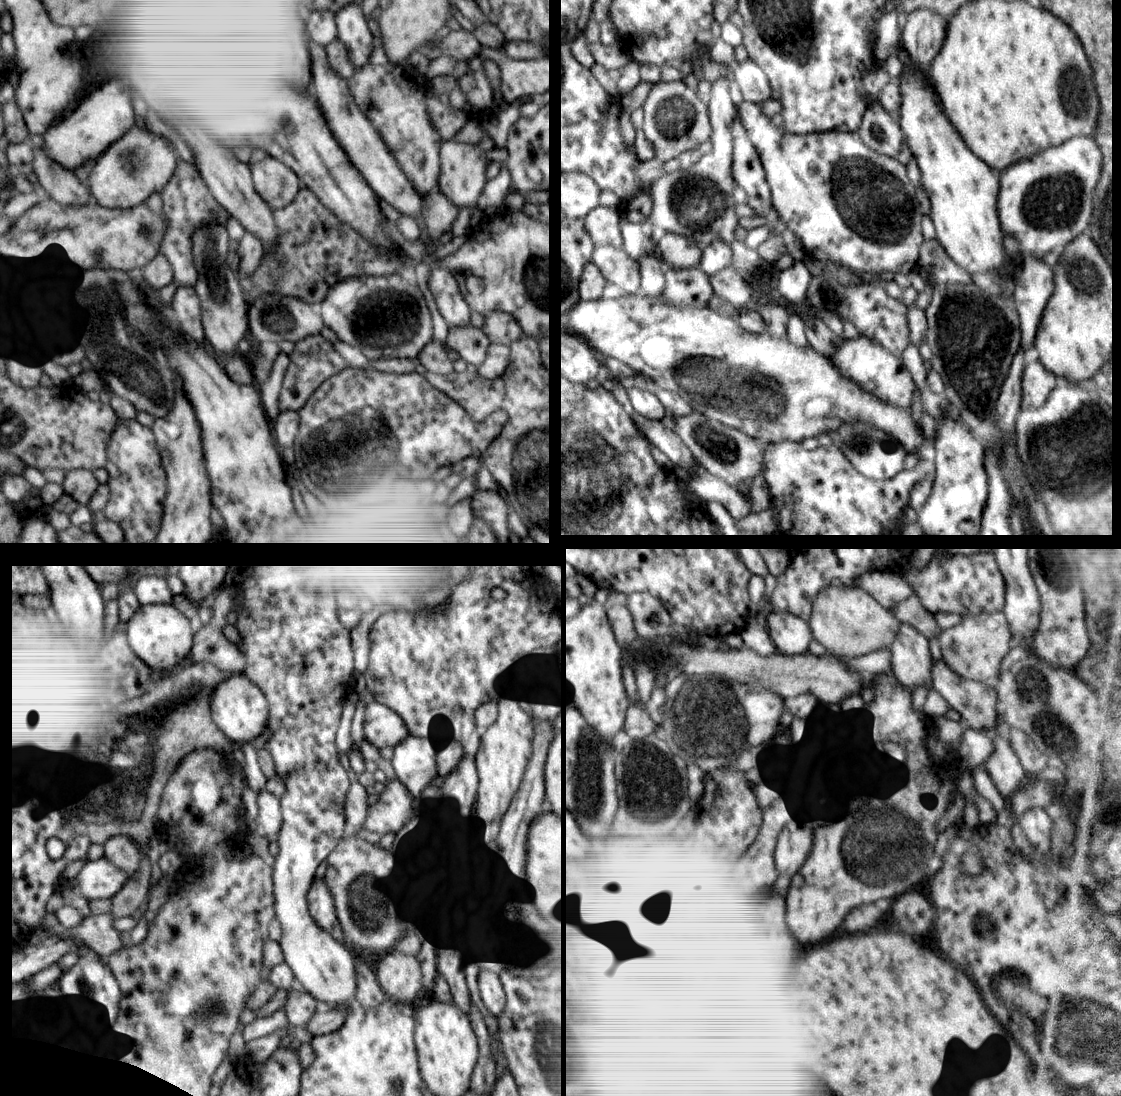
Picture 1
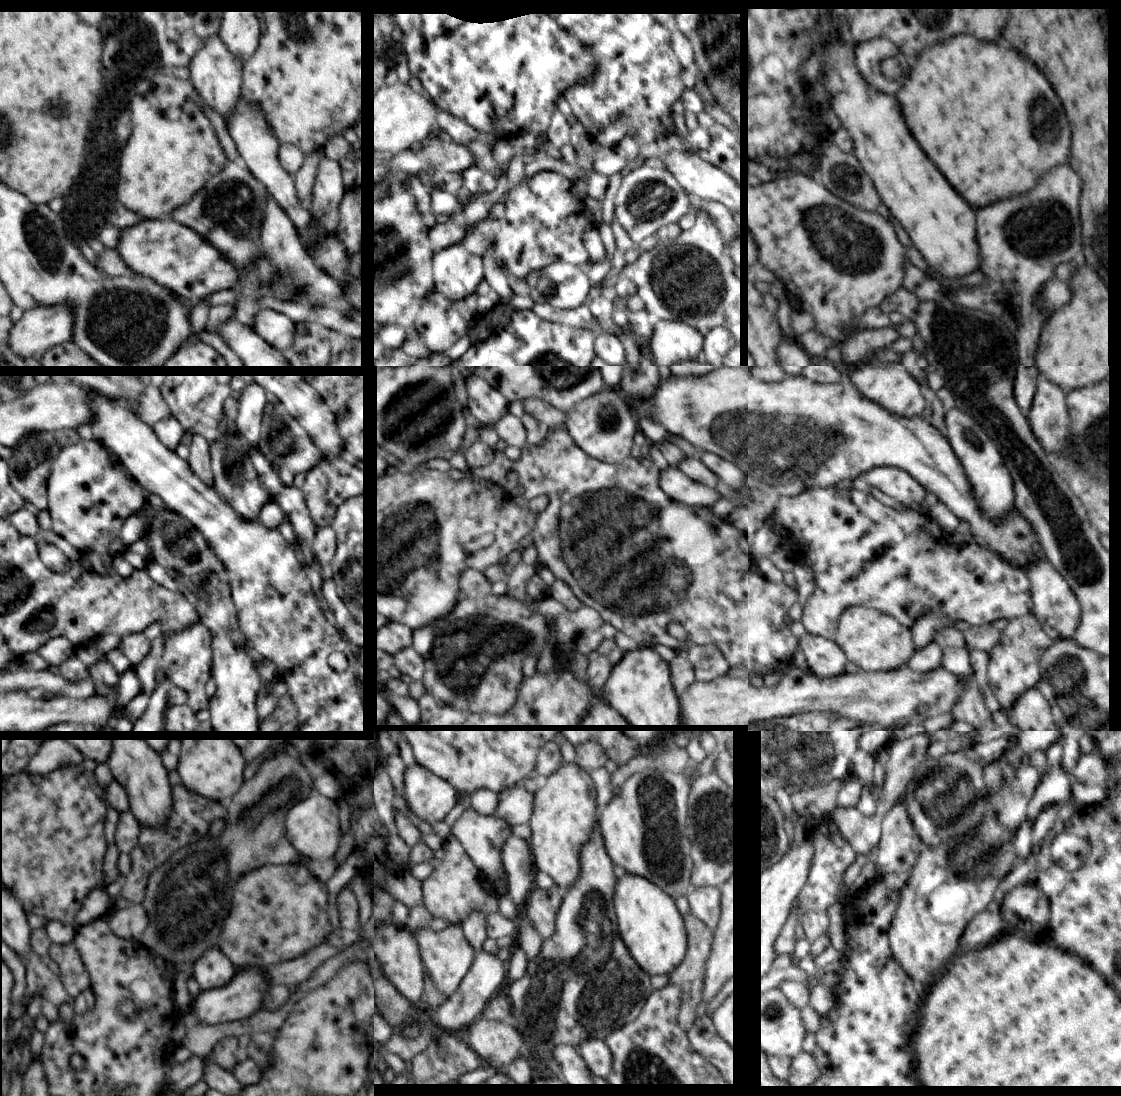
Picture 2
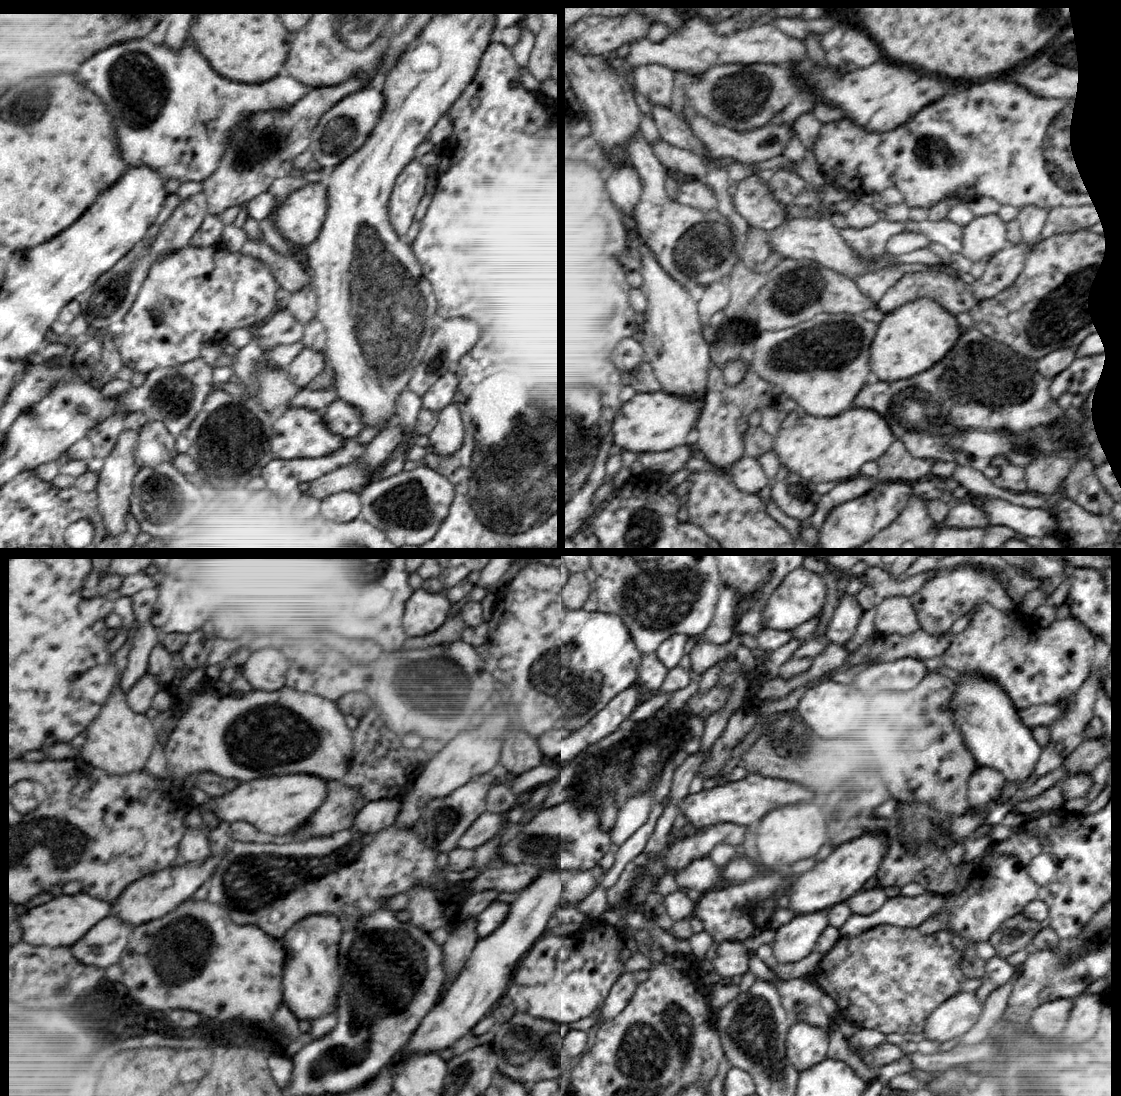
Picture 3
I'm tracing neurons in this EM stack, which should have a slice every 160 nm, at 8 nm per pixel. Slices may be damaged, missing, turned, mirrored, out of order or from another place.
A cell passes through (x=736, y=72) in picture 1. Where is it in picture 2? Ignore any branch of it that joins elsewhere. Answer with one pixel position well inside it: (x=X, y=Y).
(x=727, y=153)

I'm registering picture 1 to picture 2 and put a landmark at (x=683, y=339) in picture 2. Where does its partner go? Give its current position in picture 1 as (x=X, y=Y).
(x=687, y=263)

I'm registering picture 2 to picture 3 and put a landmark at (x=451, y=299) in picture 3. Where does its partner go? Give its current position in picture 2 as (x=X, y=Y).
(x=790, y=512)

